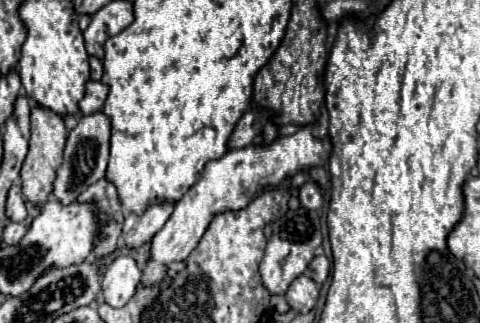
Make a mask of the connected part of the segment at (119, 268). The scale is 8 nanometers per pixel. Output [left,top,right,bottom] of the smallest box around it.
[102,255,142,307]

